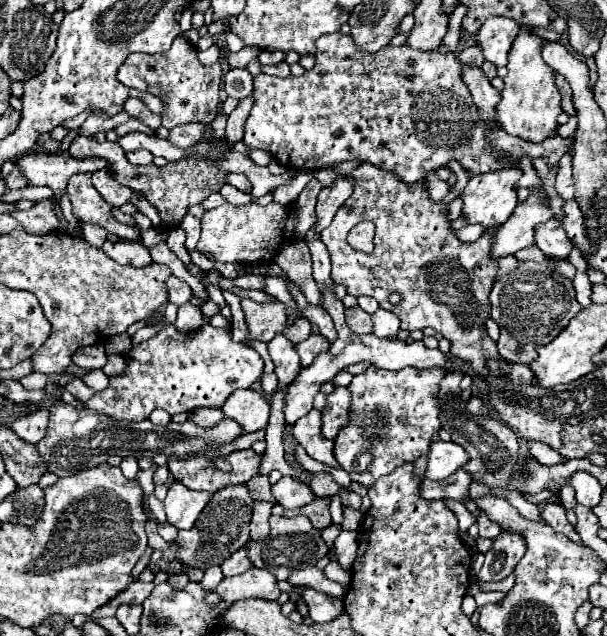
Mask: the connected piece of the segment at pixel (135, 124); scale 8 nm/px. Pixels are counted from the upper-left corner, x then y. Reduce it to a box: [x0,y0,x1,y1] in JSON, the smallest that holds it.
[115,117,155,137]

